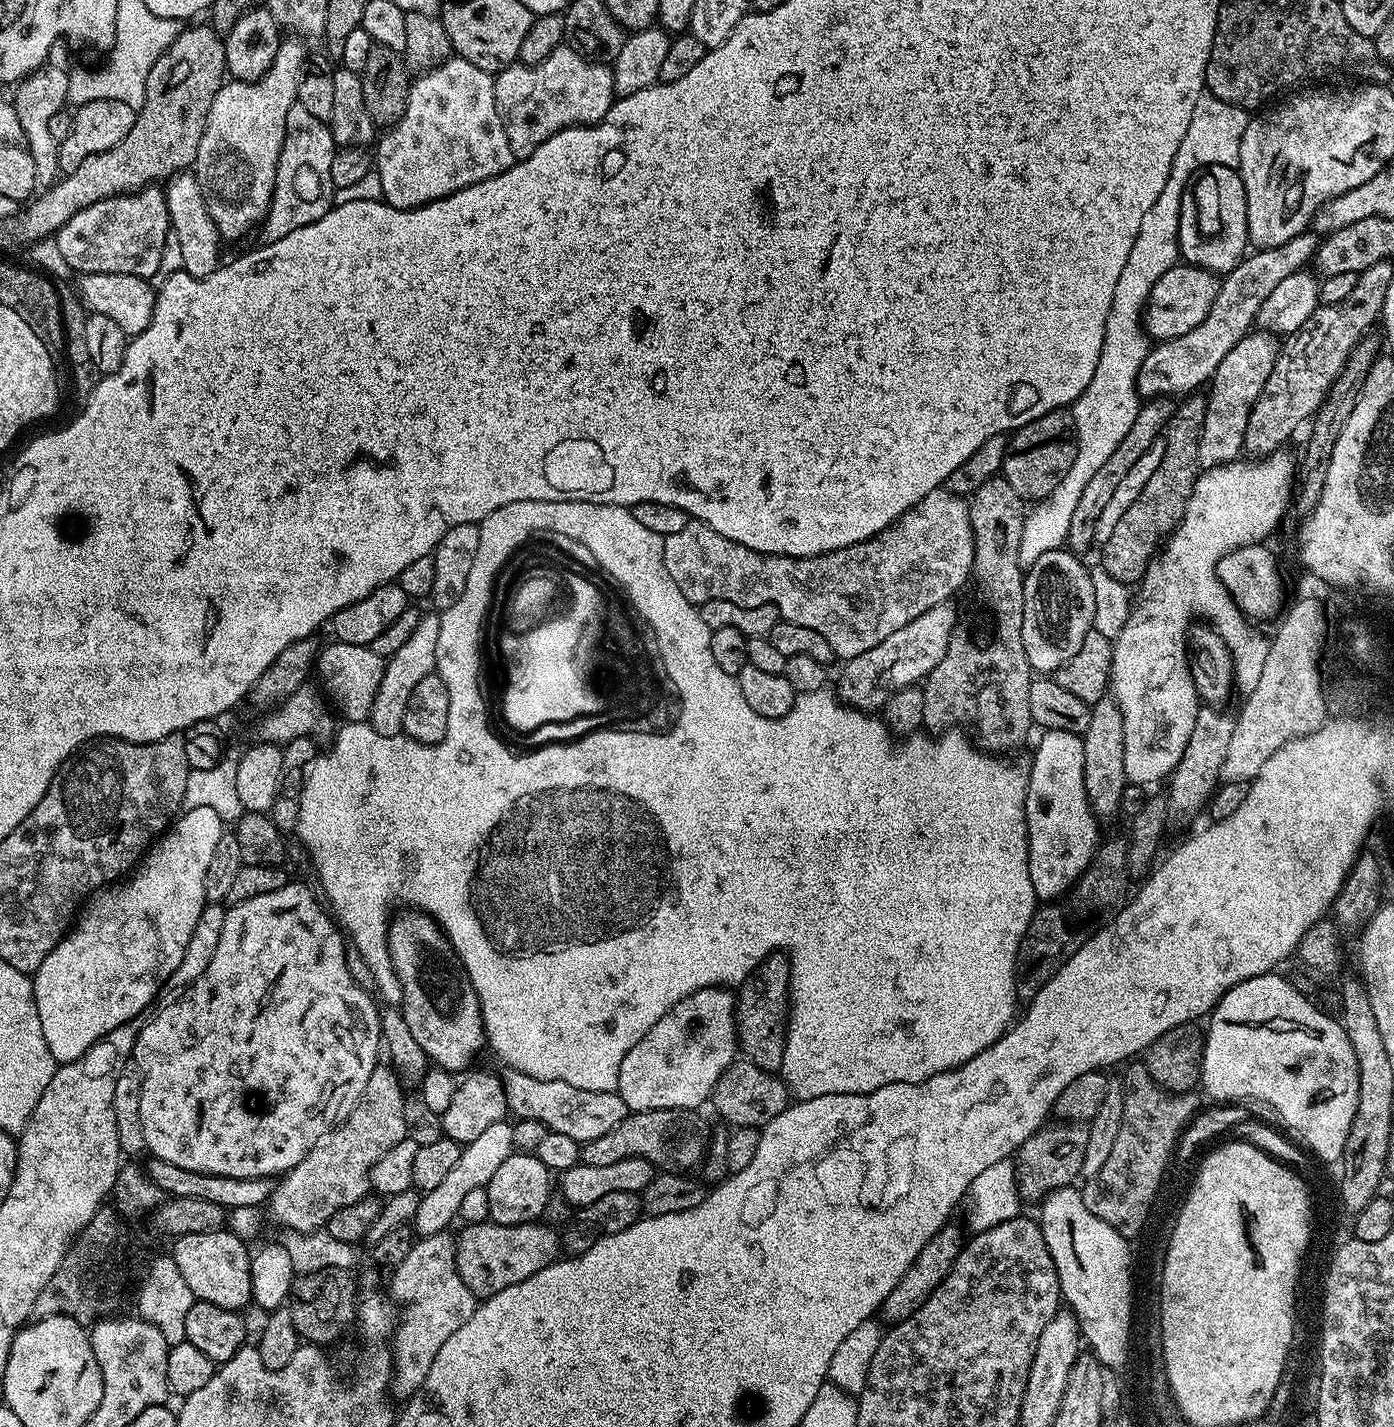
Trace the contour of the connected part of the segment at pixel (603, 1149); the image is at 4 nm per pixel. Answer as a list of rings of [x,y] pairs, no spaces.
[[[667,1108],[666,1110],[650,1110],[649,1112],[629,1111],[628,1117],[614,1130],[607,1134],[602,1134],[602,1138],[594,1138],[589,1144],[583,1145],[582,1160],[583,1163],[590,1166],[610,1166],[613,1162],[618,1162],[622,1158],[646,1158],[653,1168],[657,1170],[692,1170],[692,1168],[701,1163],[706,1151],[706,1128],[695,1120],[691,1111],[682,1108]]]

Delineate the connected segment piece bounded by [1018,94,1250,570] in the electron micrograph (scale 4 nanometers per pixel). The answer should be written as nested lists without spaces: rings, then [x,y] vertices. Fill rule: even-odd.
[[[1205,94],[1198,98],[1194,118],[1190,118],[1190,126],[1182,137],[1182,146],[1178,146],[1178,154],[1174,154],[1174,166],[1170,166],[1166,187],[1162,194],[1158,194],[1154,206],[1150,206],[1150,211],[1143,216],[1138,238],[1134,238],[1134,246],[1130,250],[1130,258],[1126,258],[1126,266],[1122,266],[1122,274],[1118,277],[1118,286],[1114,286],[1114,302],[1110,302],[1110,314],[1106,314],[1106,334],[1102,338],[1102,354],[1098,354],[1098,370],[1094,370],[1090,386],[1086,386],[1086,390],[1082,390],[1082,394],[1070,406],[1076,423],[1074,466],[1066,470],[1066,478],[1054,486],[1048,497],[1039,501],[1033,507],[1036,508],[1033,512],[1031,509],[1027,513],[1018,550],[1021,568],[1032,568],[1042,554],[1050,554],[1050,550],[1067,545],[1070,518],[1078,506],[1078,498],[1082,498],[1082,490],[1086,490],[1086,482],[1094,478],[1094,473],[1106,463],[1106,458],[1114,454],[1118,442],[1126,438],[1130,426],[1134,426],[1134,418],[1142,403],[1136,391],[1136,375],[1150,350],[1150,337],[1142,323],[1144,308],[1148,305],[1150,290],[1154,290],[1154,282],[1158,282],[1158,278],[1162,278],[1162,274],[1166,274],[1166,270],[1170,270],[1181,259],[1178,218],[1182,210],[1184,187],[1198,169],[1211,164],[1239,169],[1242,134],[1249,119],[1245,109],[1222,102],[1217,96]]]

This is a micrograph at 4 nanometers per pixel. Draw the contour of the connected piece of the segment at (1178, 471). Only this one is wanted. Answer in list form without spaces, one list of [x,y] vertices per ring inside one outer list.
[[[1200,394],[1185,395],[1175,405],[1174,415],[1169,418],[1168,427],[1162,433],[1162,463],[1158,465],[1158,470],[1154,470],[1150,482],[1146,482],[1146,490],[1138,494],[1134,506],[1122,514],[1118,526],[1114,526],[1114,534],[1110,534],[1110,538],[1099,549],[1099,563],[1118,582],[1127,586],[1139,585],[1148,565],[1186,514],[1186,502],[1190,502],[1190,494],[1202,471],[1198,462],[1198,442],[1207,409],[1208,401]]]

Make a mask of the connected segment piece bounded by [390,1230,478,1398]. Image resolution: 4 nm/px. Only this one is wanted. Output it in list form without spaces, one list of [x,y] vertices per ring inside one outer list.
[[[443,1231],[433,1236],[421,1236],[402,1262],[391,1269],[392,1292],[390,1296],[397,1305],[404,1304],[404,1313],[399,1313],[398,1323],[390,1337],[391,1358],[394,1375],[391,1387],[407,1398],[422,1386],[430,1365],[438,1350],[454,1330],[470,1322],[478,1298],[462,1282],[456,1269],[456,1242],[451,1231]]]

